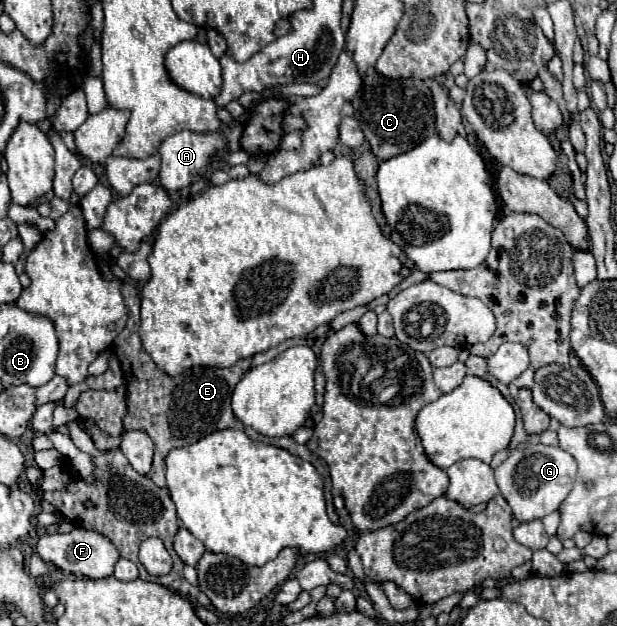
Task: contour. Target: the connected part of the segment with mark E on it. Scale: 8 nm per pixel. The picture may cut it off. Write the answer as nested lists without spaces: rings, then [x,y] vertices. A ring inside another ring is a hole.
[[[123,289],[125,307],[129,311],[129,321],[125,329],[117,335],[111,349],[115,357],[119,357],[123,375],[125,375],[125,387],[127,387],[127,413],[123,415],[123,431],[117,437],[111,437],[109,433],[103,433],[95,421],[87,421],[83,417],[77,419],[79,427],[93,439],[97,449],[115,449],[119,447],[121,439],[129,431],[145,431],[153,443],[155,443],[155,455],[153,455],[153,469],[149,473],[149,479],[165,487],[165,457],[171,449],[183,447],[189,443],[195,443],[197,439],[219,431],[227,427],[235,427],[235,417],[231,411],[231,393],[235,385],[241,381],[241,377],[251,369],[251,359],[241,359],[233,367],[193,367],[181,375],[167,375],[161,371],[155,361],[149,357],[149,353],[141,345],[139,337],[139,297],[133,289]]]

